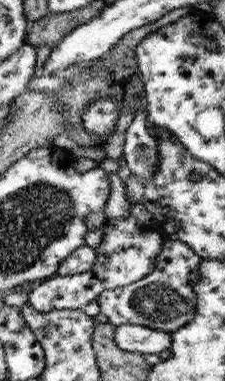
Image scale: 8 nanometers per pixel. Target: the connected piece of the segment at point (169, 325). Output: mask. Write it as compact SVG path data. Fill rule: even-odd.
M166 237L161 246L156 270L136 283L105 291L97 298L101 314L108 318L109 324L115 327L120 324L143 325L172 334L195 319L195 294L190 278L201 264L202 258L187 244L172 237Z

